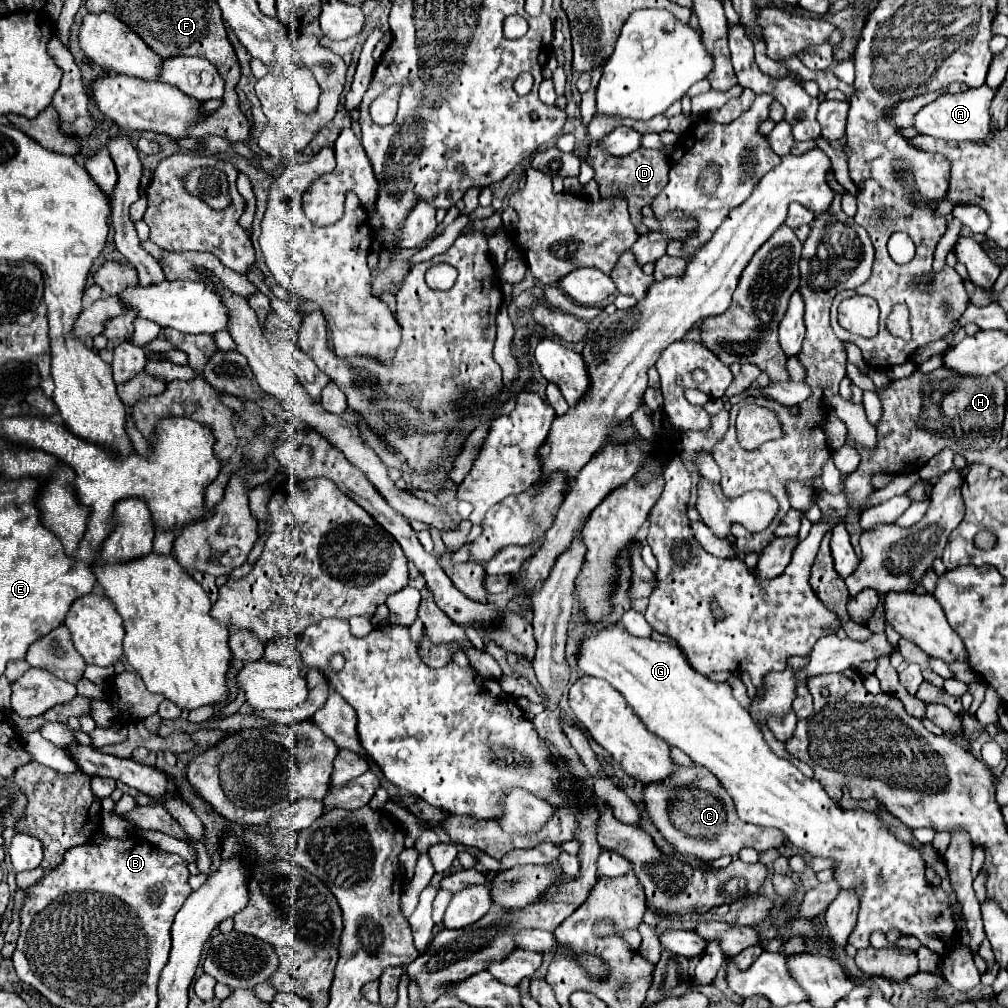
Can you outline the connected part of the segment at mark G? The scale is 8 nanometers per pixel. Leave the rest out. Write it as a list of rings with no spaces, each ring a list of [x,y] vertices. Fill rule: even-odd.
[[[591,626],[591,636],[585,636],[579,652],[579,668],[583,674],[597,676],[607,680],[613,688],[617,688],[629,706],[633,706],[635,714],[645,722],[649,730],[657,736],[665,738],[669,746],[677,746],[683,750],[693,762],[705,766],[709,772],[717,776],[721,786],[729,792],[735,802],[737,814],[743,822],[755,826],[771,826],[785,834],[785,838],[799,850],[829,858],[833,862],[833,878],[837,880],[841,890],[855,890],[859,896],[859,918],[853,934],[849,936],[849,944],[855,948],[865,948],[869,944],[869,936],[873,930],[887,932],[891,928],[899,930],[905,936],[915,936],[921,946],[943,956],[945,948],[953,948],[957,944],[957,924],[955,924],[955,908],[949,896],[941,886],[931,886],[925,878],[925,862],[919,850],[895,838],[887,826],[879,818],[879,810],[843,810],[839,808],[821,788],[815,778],[807,778],[797,766],[789,760],[779,758],[771,752],[769,744],[763,738],[761,728],[753,722],[749,710],[745,710],[733,696],[729,684],[715,684],[683,658],[681,650],[673,644],[657,642],[651,638],[631,636],[621,626]]]

